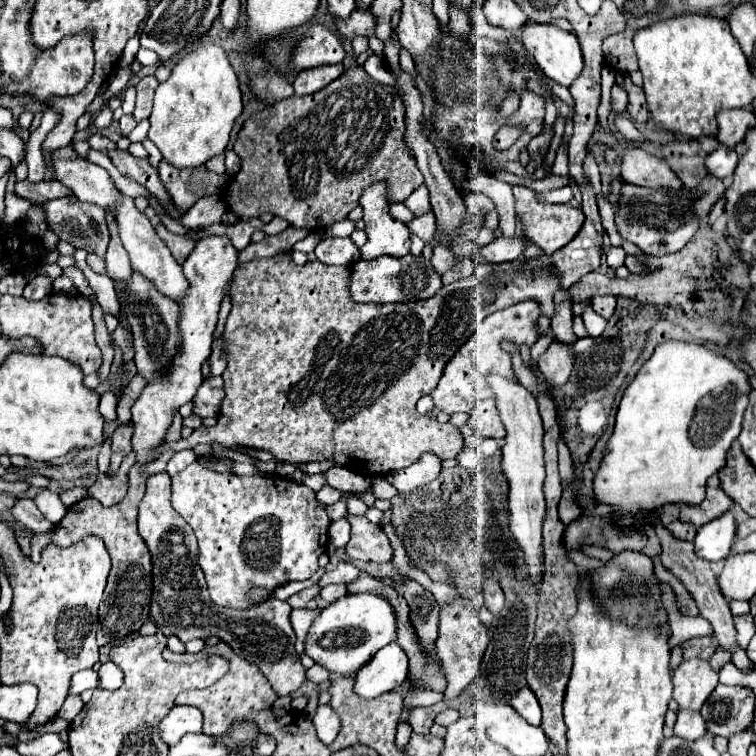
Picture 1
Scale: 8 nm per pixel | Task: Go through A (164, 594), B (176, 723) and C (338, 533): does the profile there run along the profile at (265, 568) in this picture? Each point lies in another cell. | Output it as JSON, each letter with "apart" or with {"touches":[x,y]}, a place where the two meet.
{"A":{"touches":[198,555]},"B":"apart","C":{"touches":[327,532]}}

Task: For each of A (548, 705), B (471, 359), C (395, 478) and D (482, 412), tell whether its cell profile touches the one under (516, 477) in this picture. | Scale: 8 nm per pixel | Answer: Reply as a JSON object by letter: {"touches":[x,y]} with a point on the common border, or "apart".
{"A":{"touches":[542,544]},"B":{"touches":[498,374]},"C":"apart","D":{"touches":[500,418]}}

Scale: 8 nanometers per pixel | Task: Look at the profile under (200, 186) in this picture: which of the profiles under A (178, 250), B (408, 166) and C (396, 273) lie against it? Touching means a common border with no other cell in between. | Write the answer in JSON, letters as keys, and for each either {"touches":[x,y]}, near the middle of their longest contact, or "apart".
{"A":"apart","B":{"touches":[225,186]},"C":"apart"}

